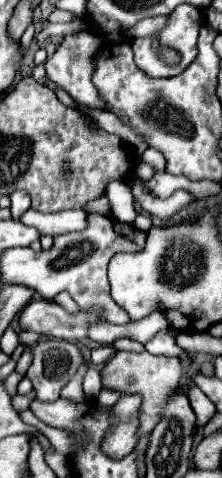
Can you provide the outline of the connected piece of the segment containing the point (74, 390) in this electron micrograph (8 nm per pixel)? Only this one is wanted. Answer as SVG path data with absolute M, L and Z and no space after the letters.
M82 364L80 366L80 370L72 376L72 380L62 388L62 396L64 398L70 398L70 400L88 400L86 396L84 396L84 392L82 392L82 378L84 378L84 374L86 374L86 370L88 370L88 366L86 364Z

